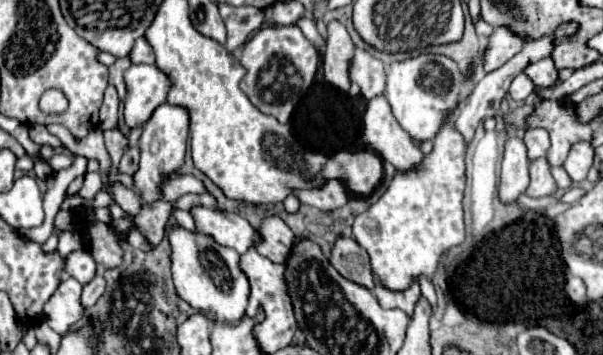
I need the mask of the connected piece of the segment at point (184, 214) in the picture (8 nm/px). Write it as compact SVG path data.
M174 209L172 211L172 217L176 219L176 223L180 223L182 227L186 227L186 229L190 229L190 231L194 231L196 227L194 227L194 219L192 219L192 215L188 213L188 211L182 211L182 209Z

